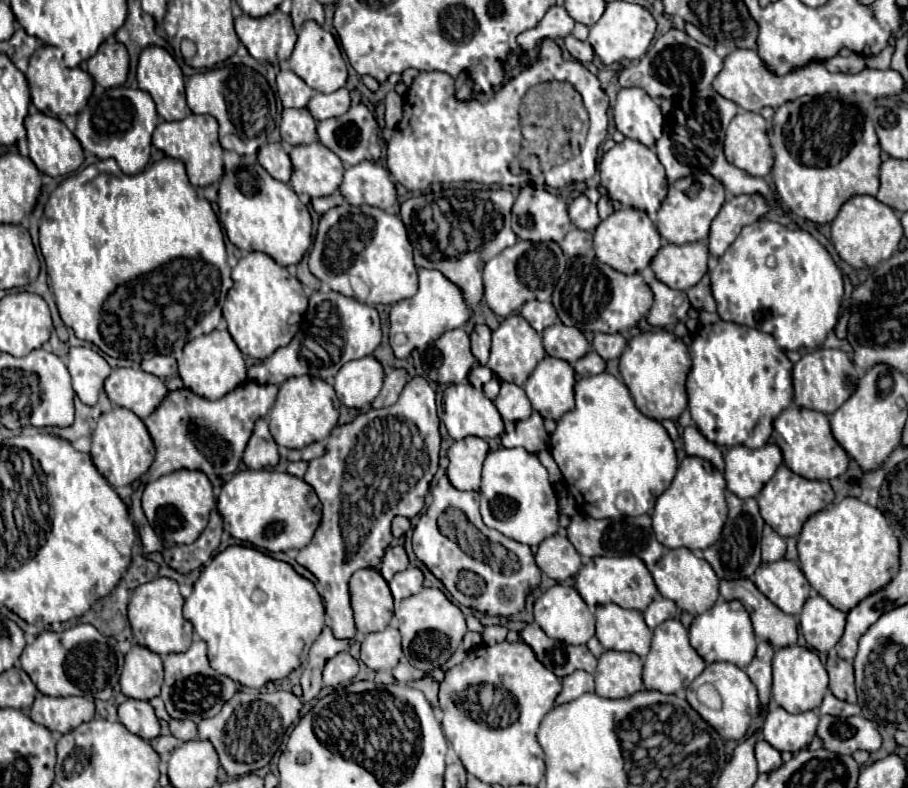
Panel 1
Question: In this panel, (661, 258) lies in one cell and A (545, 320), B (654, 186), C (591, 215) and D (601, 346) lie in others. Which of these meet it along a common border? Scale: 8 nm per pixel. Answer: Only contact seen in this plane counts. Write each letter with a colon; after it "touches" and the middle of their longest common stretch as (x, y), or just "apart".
A: apart
B: apart
C: apart
D: apart

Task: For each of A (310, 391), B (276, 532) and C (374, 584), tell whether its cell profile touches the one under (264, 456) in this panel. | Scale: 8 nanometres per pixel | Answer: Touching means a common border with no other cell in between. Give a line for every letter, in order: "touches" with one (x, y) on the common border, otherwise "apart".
A: touches (271, 434)
B: touches (258, 469)
C: apart

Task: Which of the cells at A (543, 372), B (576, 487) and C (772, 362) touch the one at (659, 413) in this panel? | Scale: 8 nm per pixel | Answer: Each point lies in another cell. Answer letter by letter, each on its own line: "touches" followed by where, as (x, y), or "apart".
A: apart
B: touches (635, 404)
C: touches (686, 377)

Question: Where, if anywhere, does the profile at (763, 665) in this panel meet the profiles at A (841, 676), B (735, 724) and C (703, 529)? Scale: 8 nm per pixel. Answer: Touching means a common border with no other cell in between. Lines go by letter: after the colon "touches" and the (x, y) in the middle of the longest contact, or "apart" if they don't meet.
A: apart
B: touches (755, 686)
C: apart

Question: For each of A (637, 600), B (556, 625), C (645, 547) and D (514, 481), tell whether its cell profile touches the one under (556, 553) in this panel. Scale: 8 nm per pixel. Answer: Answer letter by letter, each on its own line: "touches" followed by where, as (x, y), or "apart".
A: touches (577, 570)
B: touches (559, 582)
C: touches (573, 545)
D: touches (547, 536)

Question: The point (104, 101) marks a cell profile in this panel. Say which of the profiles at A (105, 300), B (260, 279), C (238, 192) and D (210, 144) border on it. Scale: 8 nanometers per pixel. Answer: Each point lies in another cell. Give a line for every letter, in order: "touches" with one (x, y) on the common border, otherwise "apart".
A: touches (120, 167)
B: apart
C: apart
D: touches (153, 132)

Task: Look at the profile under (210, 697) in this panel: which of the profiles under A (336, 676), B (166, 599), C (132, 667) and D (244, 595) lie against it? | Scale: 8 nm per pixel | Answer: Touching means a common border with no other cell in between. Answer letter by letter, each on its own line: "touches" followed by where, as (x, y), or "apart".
A: apart
B: touches (181, 650)
C: touches (162, 674)
D: touches (211, 665)

